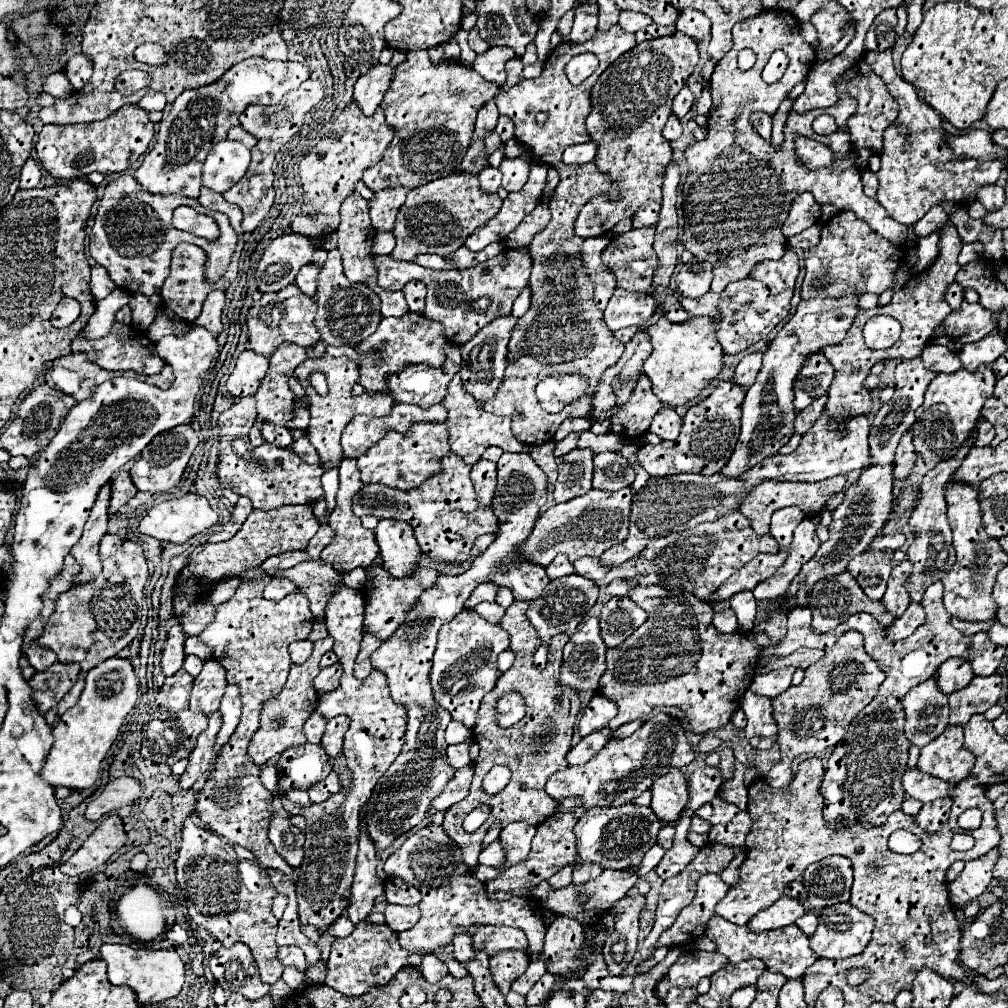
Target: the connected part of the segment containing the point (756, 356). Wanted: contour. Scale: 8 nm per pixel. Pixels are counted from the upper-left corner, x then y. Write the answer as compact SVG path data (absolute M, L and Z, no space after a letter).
M751 352L747 354L745 358L741 358L741 362L737 364L735 368L735 376L733 380L743 386L743 388L749 388L757 376L757 372L761 370L761 352Z

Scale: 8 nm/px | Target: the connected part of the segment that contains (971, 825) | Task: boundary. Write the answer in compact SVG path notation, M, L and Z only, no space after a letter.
M981 808L969 809L958 818L958 824L964 830L977 829L982 821Z

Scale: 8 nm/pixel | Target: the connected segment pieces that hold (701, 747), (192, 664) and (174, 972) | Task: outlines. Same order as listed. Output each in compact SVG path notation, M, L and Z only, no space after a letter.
M705 734L705 736L701 738L701 742L697 744L697 750L703 752L703 754L709 754L709 752L717 750L719 746L721 746L721 740L719 740L717 736L713 736L713 734Z
M187 656L187 658L185 658L185 664L183 664L183 668L185 668L191 676L197 676L203 666L205 666L205 660L201 660L199 656Z
M103 944L101 958L107 962L109 982L133 988L141 1004L155 1004L173 998L181 992L181 986L185 982L185 968L175 950L151 950L151 948L133 948L127 944Z

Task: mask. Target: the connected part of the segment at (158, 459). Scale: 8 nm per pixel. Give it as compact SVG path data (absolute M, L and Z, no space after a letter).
M181 424L179 428L161 432L161 436L153 438L153 444L149 444L149 448L145 448L145 452L141 452L141 456L131 466L131 478L133 478L133 484L137 486L137 490L151 492L151 494L155 494L155 492L165 494L171 488L175 488L177 482L181 480L183 470L197 444L199 444L199 438L191 424Z

